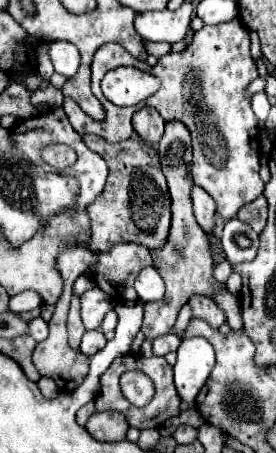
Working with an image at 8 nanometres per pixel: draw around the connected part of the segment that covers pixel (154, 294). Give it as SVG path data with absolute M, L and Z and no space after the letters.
M144 267L134 283L138 297L148 303L148 301L160 301L164 297L164 281L160 273L154 267Z

